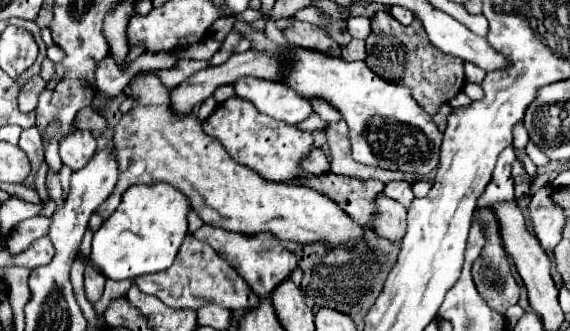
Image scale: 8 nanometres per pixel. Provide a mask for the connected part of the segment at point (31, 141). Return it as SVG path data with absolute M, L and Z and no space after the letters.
M31 126L31 128L25 128L21 132L21 138L19 138L19 146L23 148L23 152L29 156L29 162L31 162L31 174L25 178L23 186L29 186L35 190L35 176L43 164L43 144L41 144L41 134L37 130L37 126Z

